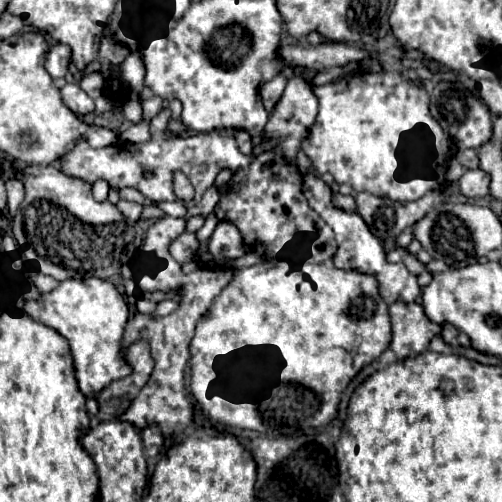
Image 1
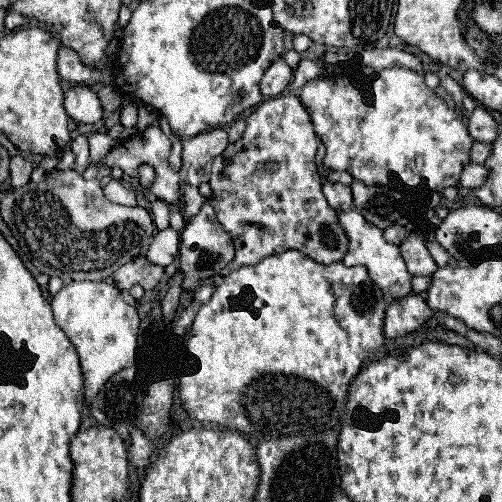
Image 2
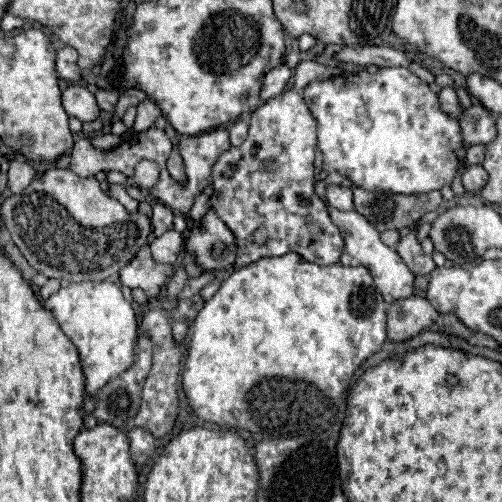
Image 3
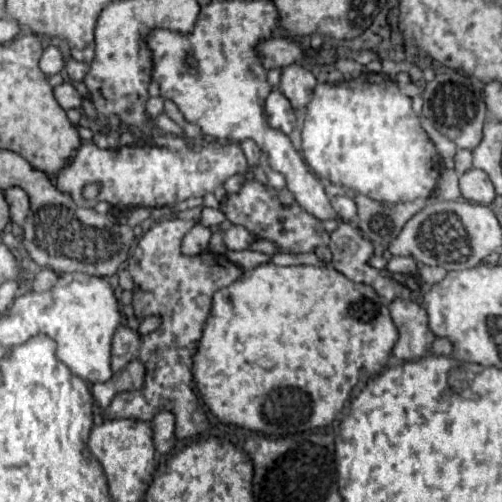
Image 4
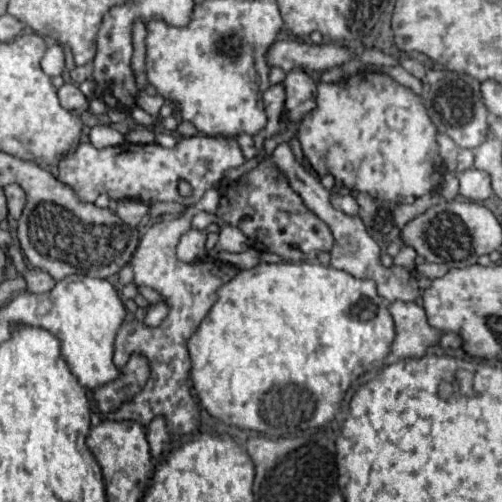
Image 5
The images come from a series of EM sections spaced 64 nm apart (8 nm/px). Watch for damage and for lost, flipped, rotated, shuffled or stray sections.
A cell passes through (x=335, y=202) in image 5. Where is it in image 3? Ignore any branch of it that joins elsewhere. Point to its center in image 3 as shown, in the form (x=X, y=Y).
(x=340, y=199)

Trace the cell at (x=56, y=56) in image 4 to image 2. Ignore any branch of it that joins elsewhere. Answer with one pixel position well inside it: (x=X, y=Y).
(x=70, y=66)

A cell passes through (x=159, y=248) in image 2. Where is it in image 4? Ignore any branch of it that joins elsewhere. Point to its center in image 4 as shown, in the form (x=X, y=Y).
(x=196, y=242)

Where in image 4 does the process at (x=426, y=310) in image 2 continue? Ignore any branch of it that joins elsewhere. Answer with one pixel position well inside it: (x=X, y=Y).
(x=415, y=339)

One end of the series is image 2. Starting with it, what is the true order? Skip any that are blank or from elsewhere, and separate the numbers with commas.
2, 3, 1, 5, 4

